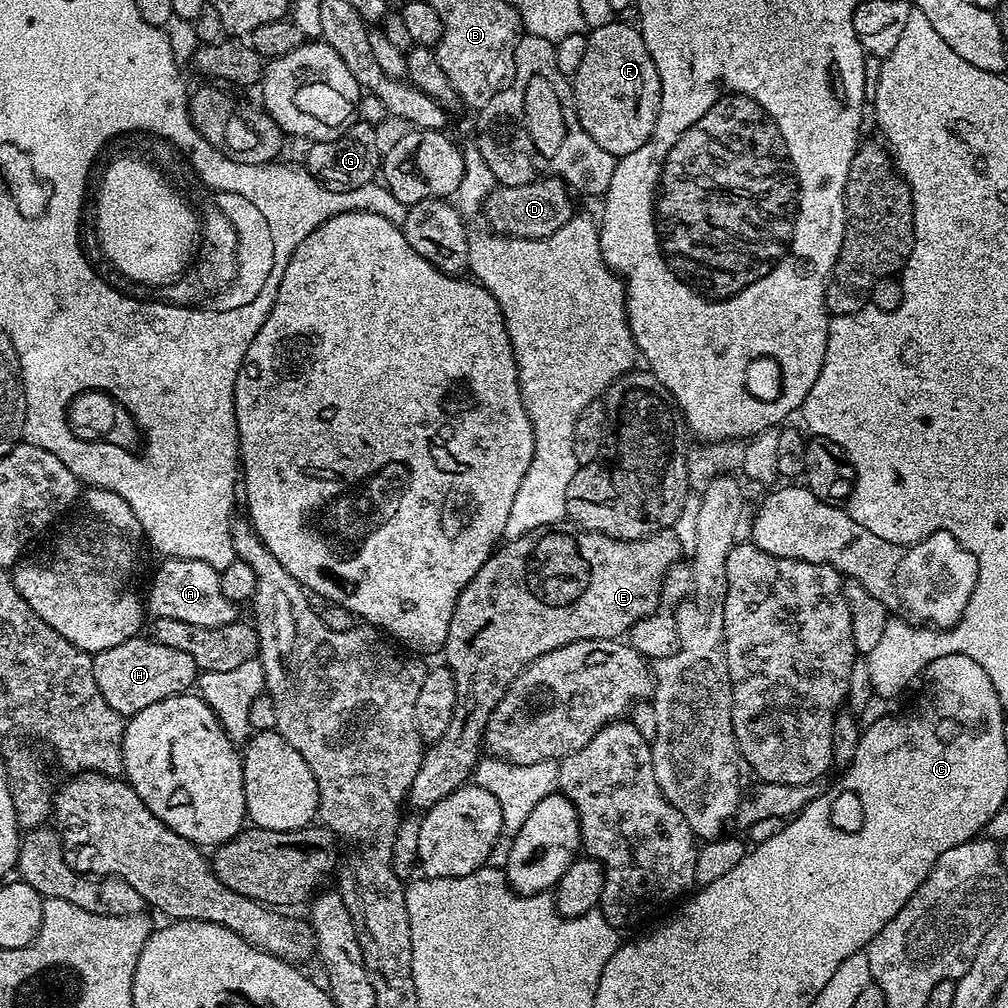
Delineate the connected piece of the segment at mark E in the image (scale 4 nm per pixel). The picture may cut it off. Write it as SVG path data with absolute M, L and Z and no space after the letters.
M553 526L551 528L539 528L530 530L530 534L522 534L522 538L501 543L492 557L480 567L478 574L460 592L460 597L456 603L454 614L450 618L450 630L446 634L446 642L442 649L444 655L443 663L452 672L452 677L456 683L456 701L454 702L454 718L450 718L450 726L446 726L446 734L442 738L431 741L425 747L422 766L418 766L418 774L414 774L414 782L408 791L407 803L413 804L419 810L427 810L435 806L446 794L452 794L454 790L469 783L473 779L472 771L476 768L476 763L482 756L482 745L484 742L484 731L486 722L490 722L490 714L494 714L494 706L502 702L509 684L518 678L518 674L530 662L534 662L542 654L550 650L558 650L570 642L579 640L615 640L631 633L633 626L640 620L646 620L653 612L657 611L662 604L662 593L664 590L664 575L668 573L671 564L677 563L681 559L681 552L678 544L678 537L673 527L663 528L661 532L654 533L653 536L647 536L644 540L616 540L613 536L607 536L601 532L587 532L585 528L579 526Z

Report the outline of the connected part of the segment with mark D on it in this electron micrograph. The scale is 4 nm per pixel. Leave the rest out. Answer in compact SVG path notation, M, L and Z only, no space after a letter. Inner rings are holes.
M551 174L534 179L522 186L497 187L490 196L490 201L492 200L491 231L502 236L546 238L572 219L574 209L572 209L571 195L573 196L573 193L568 185Z

